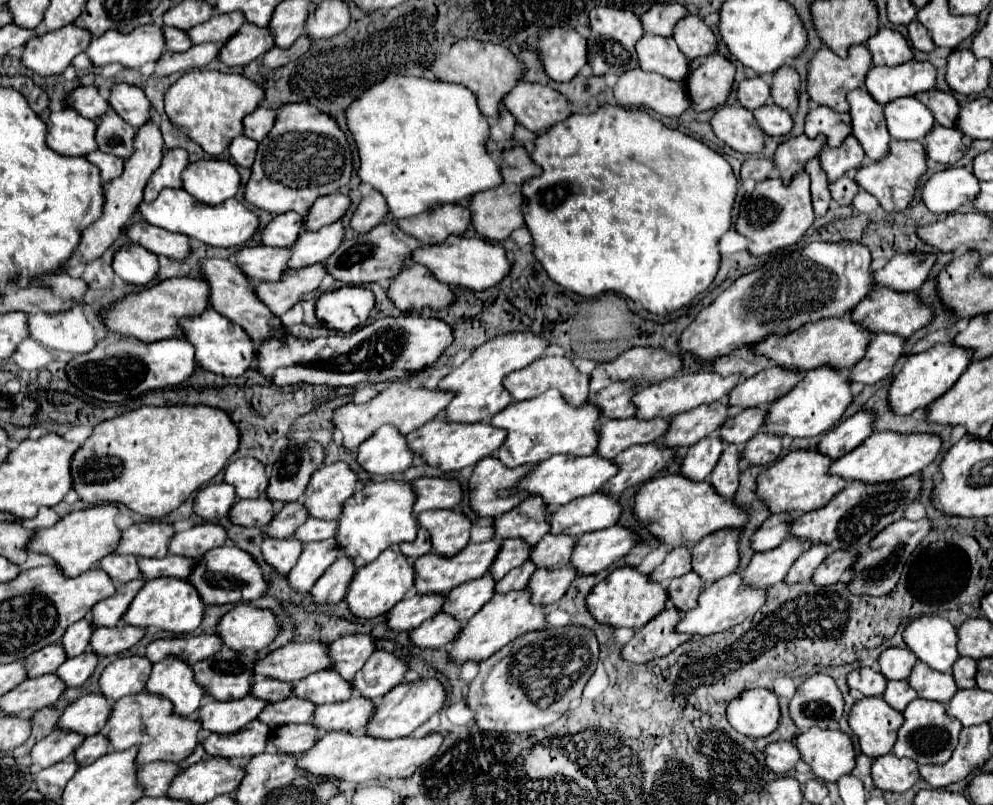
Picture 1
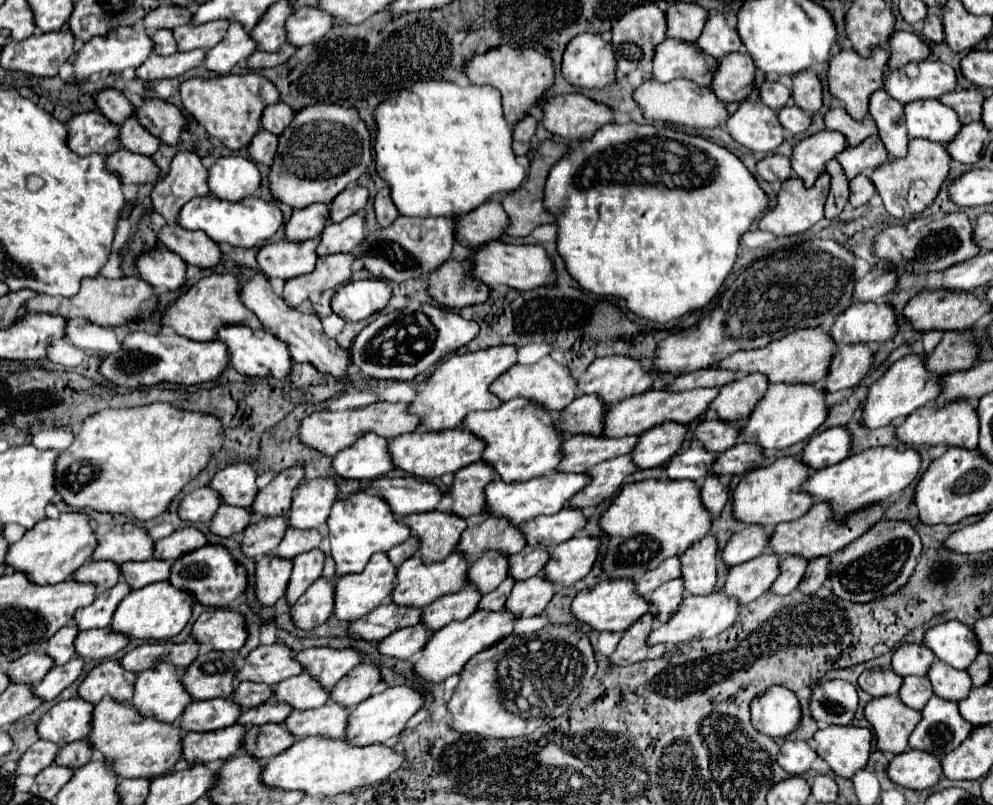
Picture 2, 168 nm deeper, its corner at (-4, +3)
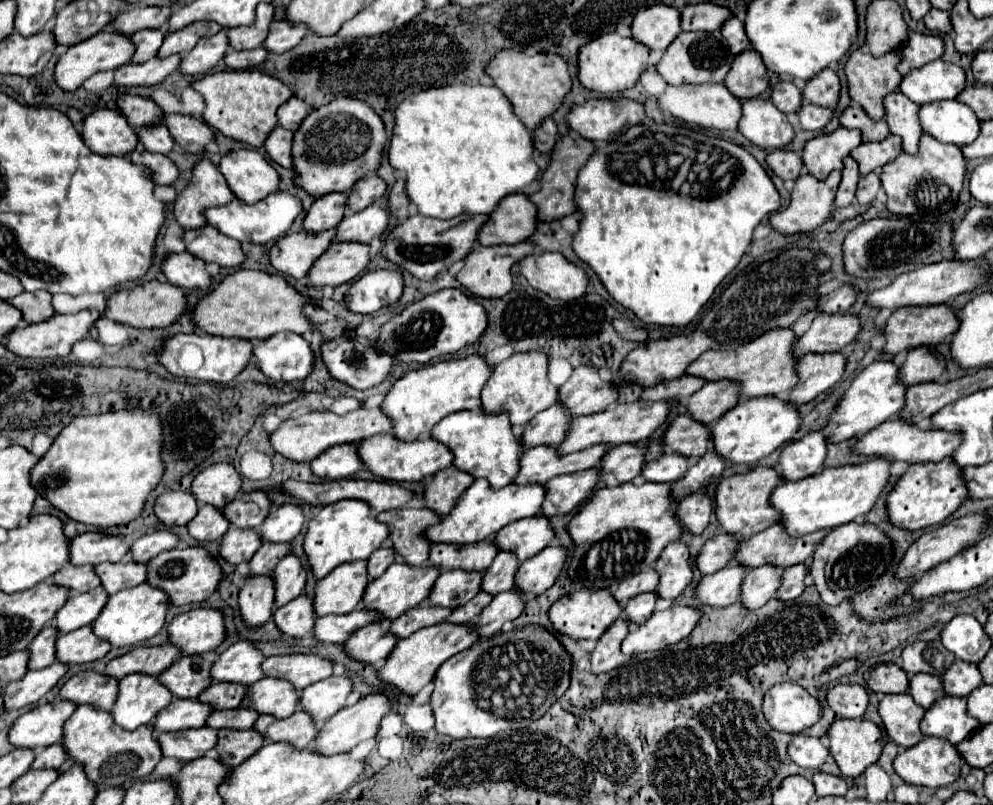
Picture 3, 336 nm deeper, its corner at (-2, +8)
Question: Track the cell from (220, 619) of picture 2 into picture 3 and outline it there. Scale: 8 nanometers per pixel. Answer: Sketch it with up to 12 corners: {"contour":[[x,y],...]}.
{"contour":[[183,612],[169,642],[187,656],[215,650],[225,638],[223,612]]}

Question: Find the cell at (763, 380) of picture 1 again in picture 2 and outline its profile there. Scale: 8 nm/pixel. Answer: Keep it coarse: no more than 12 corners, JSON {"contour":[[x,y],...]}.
{"contour":[[751,373],[719,389],[711,407],[727,423],[745,421],[767,391]]}

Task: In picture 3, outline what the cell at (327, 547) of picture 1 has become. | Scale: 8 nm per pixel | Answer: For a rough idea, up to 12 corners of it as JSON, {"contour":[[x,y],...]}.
{"contour":[[295,554],[273,570],[275,606],[305,590],[307,570]]}

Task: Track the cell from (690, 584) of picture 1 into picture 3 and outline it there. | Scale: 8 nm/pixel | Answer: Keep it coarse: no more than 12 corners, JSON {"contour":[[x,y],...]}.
{"contour":[[643,592],[623,610],[633,624],[653,614],[657,592]]}

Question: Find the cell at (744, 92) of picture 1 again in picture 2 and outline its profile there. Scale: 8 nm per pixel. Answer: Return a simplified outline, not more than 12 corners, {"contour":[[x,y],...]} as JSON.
{"contour":[[765,81],[761,101],[779,111],[791,101],[791,89]]}

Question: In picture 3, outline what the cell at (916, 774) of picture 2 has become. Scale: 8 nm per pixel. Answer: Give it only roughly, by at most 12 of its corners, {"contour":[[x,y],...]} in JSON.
{"contour":[[929,736],[893,768],[907,784],[937,788],[959,776],[953,744]]}

